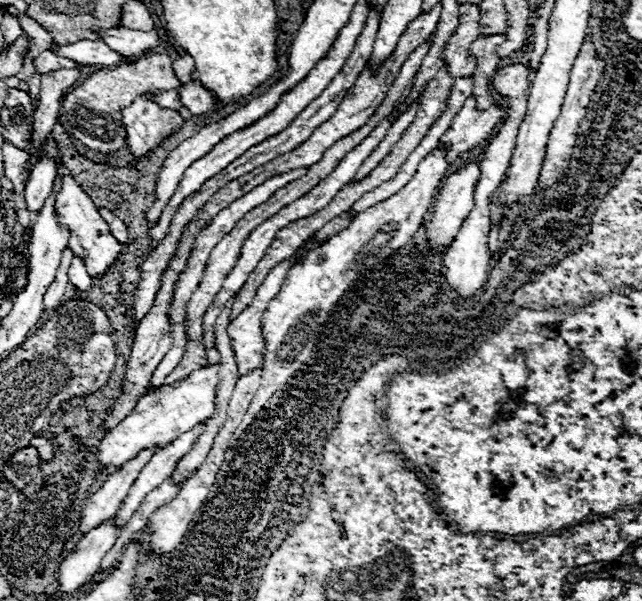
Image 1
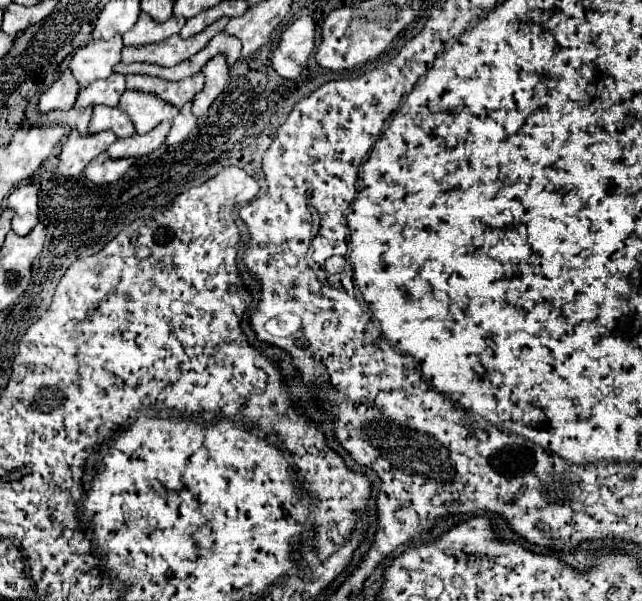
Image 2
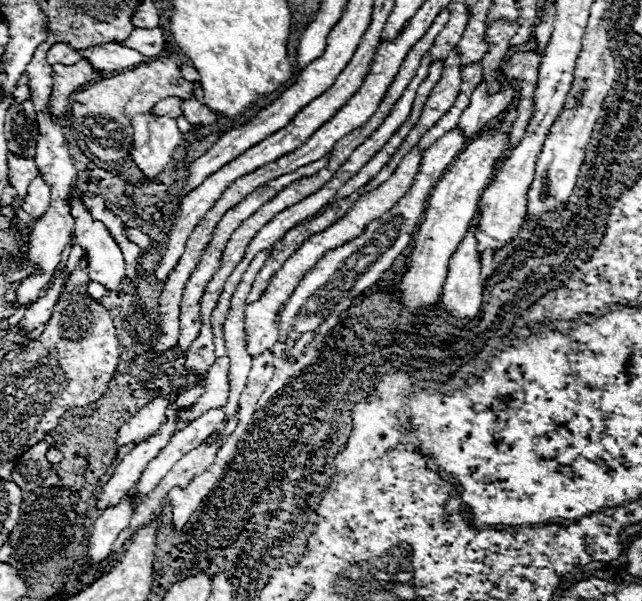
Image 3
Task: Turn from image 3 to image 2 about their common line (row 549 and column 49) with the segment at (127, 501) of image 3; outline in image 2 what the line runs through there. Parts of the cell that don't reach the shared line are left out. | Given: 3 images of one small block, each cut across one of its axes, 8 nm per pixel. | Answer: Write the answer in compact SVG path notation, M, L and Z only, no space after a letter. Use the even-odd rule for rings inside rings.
M66 70L38 100L38 112L48 114L52 110L70 110L78 96L78 82Z

